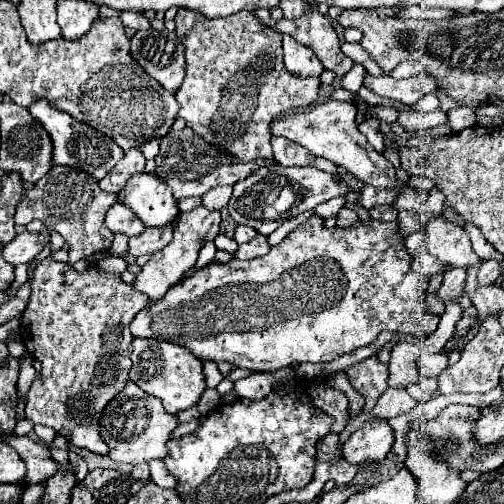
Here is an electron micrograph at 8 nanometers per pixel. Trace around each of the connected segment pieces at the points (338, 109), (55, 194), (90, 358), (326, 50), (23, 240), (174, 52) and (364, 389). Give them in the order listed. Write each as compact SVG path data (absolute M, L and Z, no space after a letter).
M329 100L327 104L315 104L315 108L299 112L299 114L285 114L273 120L271 134L285 136L303 148L307 148L311 154L327 158L335 162L337 166L343 166L347 172L363 180L365 184L371 184L373 188L391 188L391 190L403 190L403 184L395 176L393 164L379 154L375 148L369 146L369 142L363 138L355 124L355 102L339 102Z
M53 166L31 190L27 190L25 198L17 206L15 222L29 224L31 220L41 220L49 230L63 236L69 244L69 260L77 262L111 246L113 232L105 226L105 214L115 202L115 194L101 190L99 182L91 178L91 174L69 166Z
M45 258L33 274L31 298L21 314L21 340L27 352L43 364L41 374L35 376L27 394L25 416L33 424L51 426L55 432L65 436L73 446L87 448L97 454L107 454L107 444L99 436L99 418L105 404L123 390L131 370L131 330L129 324L139 310L147 304L147 296L135 292L117 274L99 270L75 272L69 262L55 262Z
M311 6L309 16L303 16L297 20L283 18L281 22L273 22L267 10L257 10L255 14L259 14L261 22L267 24L269 28L289 34L299 44L311 48L315 52L315 56L319 58L319 62L327 70L333 70L337 77L341 78L343 74L347 74L353 68L353 60L343 54L341 40L335 34L331 22L325 16L321 16L315 6Z
M47 230L17 234L9 244L5 244L3 258L13 266L27 264L49 244L49 240L51 240L51 236Z
M149 28L139 30L131 38L131 56L167 92L175 92L185 78L183 50L185 48L175 32Z
M369 356L367 360L353 364L343 370L351 382L351 386L365 398L365 412L371 412L387 390L387 366L379 362L377 356Z

